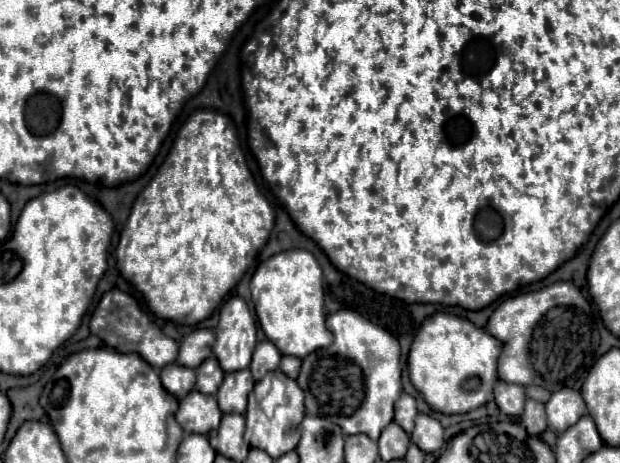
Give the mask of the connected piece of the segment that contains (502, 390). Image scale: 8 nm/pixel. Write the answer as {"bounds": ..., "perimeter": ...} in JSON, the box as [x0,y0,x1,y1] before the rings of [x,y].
{"bounds":[495,381,525,415],"perimeter":[[[497,381],[495,385],[495,403],[505,415],[521,415],[523,413],[523,403],[525,403],[525,387],[517,383],[507,383],[507,381]]]}

